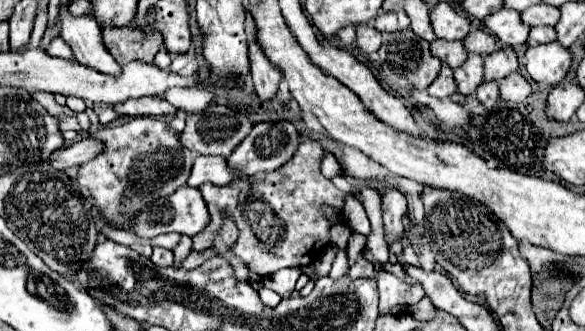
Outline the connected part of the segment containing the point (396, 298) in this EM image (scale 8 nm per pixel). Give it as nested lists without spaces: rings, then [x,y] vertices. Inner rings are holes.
[[[378,271],[376,283],[380,293],[380,305],[378,305],[380,315],[390,315],[390,311],[398,305],[404,305],[404,301],[420,301],[424,297],[422,287],[402,283],[388,271]]]

